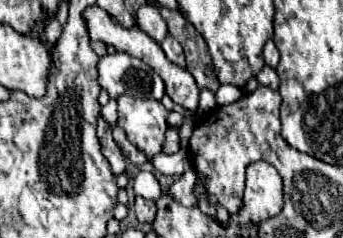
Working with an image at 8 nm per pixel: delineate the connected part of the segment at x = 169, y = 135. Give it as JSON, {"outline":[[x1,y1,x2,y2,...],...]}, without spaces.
{"outline":[[169,127,167,133,165,133,163,153,165,153,165,155,173,155,173,153,177,153,179,149,181,149,181,145,179,145,179,131,175,131,173,127]]}

